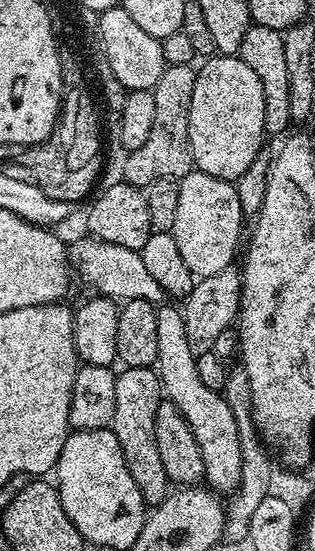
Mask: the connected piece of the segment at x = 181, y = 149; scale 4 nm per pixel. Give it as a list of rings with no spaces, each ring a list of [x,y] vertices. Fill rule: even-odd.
[[[168,64],[167,69],[161,74],[161,78],[154,88],[157,107],[154,108],[153,130],[145,141],[145,146],[133,150],[126,157],[123,164],[122,179],[134,188],[146,189],[147,185],[158,180],[182,180],[193,171],[195,159],[189,146],[189,106],[193,103],[193,82],[196,69],[191,64]]]

